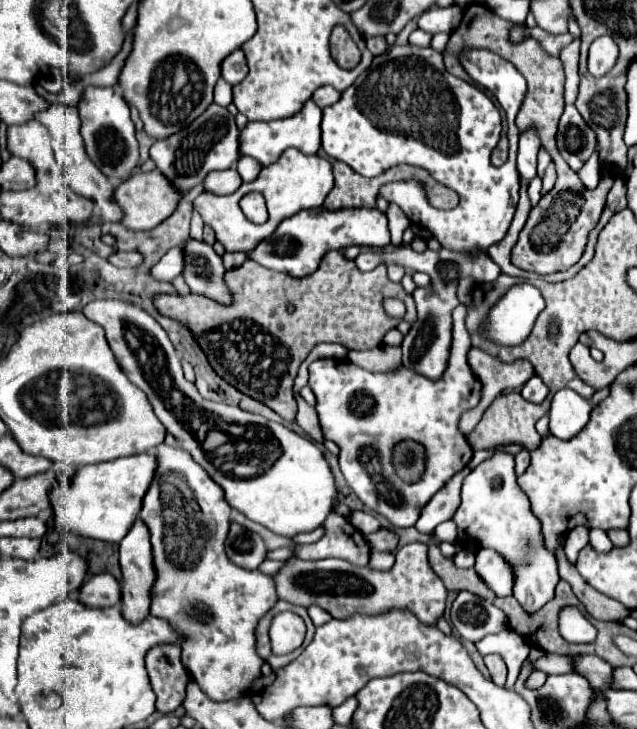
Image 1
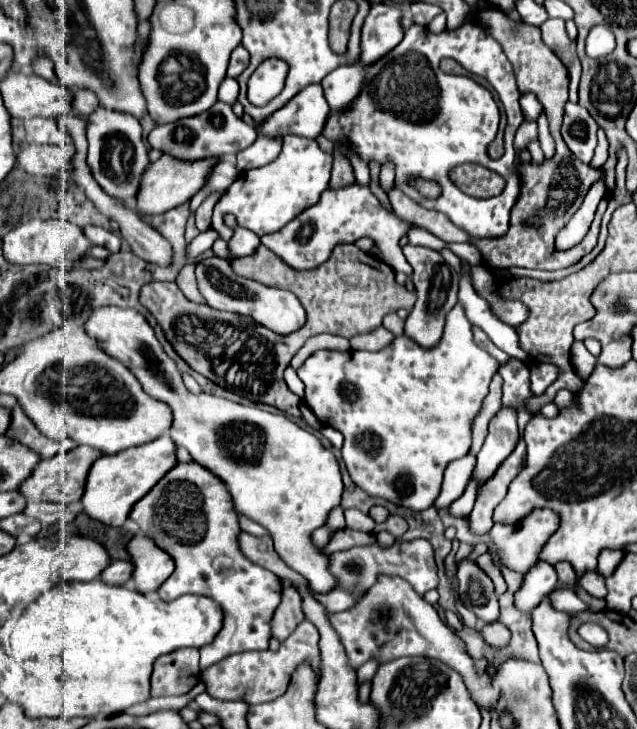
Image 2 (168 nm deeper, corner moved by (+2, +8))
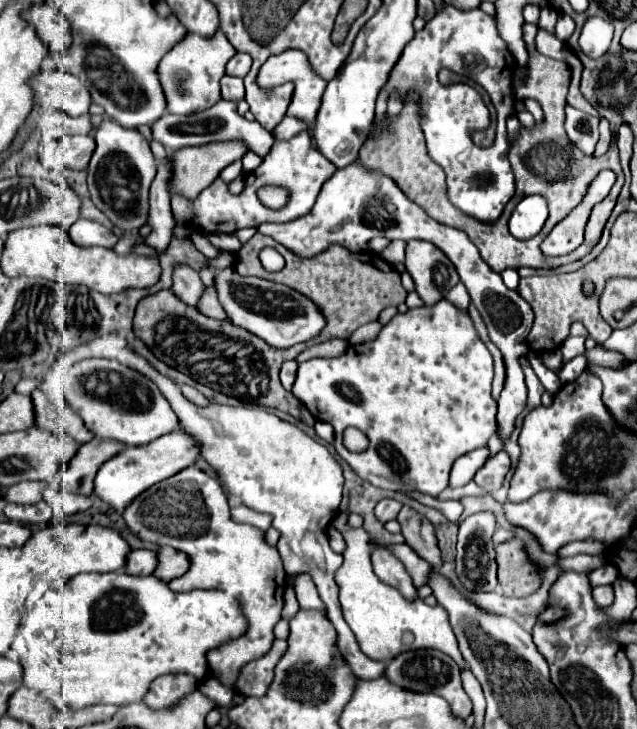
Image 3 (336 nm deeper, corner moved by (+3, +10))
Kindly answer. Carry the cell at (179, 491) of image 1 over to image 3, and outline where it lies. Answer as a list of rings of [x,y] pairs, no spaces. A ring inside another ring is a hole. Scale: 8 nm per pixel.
[[[189,466],[139,494],[125,508],[123,518],[141,540],[167,544],[187,554],[189,570],[169,582],[173,592],[191,592],[197,588],[223,590],[239,602],[247,618],[247,630],[239,638],[227,640],[207,652],[207,662],[213,672],[227,680],[235,678],[243,664],[263,656],[271,648],[273,626],[281,620],[283,592],[287,586],[283,562],[277,548],[265,544],[259,528],[231,522],[227,496],[217,478]]]

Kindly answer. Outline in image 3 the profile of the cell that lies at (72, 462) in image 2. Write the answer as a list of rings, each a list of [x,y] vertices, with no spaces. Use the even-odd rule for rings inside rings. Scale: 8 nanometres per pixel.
[[[91,440],[81,444],[69,464],[59,470],[61,488],[71,494],[91,496],[93,494],[93,478],[103,462],[115,456],[123,444],[115,444],[115,440]]]

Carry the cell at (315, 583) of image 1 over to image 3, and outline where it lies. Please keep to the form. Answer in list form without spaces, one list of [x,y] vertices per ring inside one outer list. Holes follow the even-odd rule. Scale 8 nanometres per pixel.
[[[387,544],[385,546],[395,558],[399,558],[401,562],[403,562],[403,566],[407,568],[407,572],[409,572],[409,576],[413,578],[413,584],[417,586],[417,588],[421,588],[421,586],[425,586],[427,582],[429,582],[429,576],[431,576],[431,570],[433,570],[433,566],[427,562],[427,560],[423,560],[423,558],[419,558],[417,556],[417,552],[413,550],[413,548],[409,548],[409,544]]]

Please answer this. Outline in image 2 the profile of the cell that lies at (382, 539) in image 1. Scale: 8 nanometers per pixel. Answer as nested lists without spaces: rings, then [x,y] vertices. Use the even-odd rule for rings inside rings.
[[[390,516],[384,524],[378,524],[378,526],[376,526],[376,532],[380,532],[380,530],[388,530],[388,532],[392,532],[396,538],[400,538],[400,536],[408,530],[408,522],[406,522],[402,516]]]

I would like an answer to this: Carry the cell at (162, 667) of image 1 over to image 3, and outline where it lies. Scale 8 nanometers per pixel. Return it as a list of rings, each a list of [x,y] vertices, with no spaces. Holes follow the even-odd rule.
[[[163,674],[155,678],[149,686],[149,692],[145,694],[145,704],[149,708],[167,708],[173,706],[177,700],[181,700],[187,692],[193,692],[197,688],[197,678],[189,674]]]

